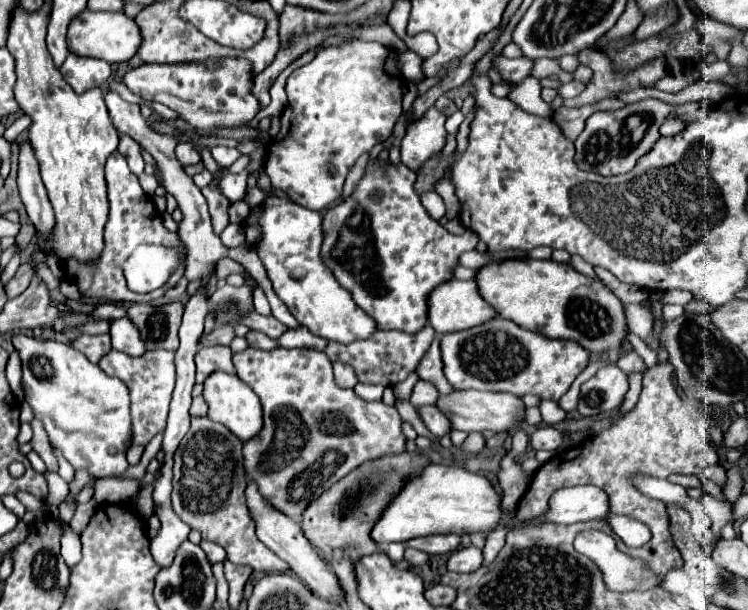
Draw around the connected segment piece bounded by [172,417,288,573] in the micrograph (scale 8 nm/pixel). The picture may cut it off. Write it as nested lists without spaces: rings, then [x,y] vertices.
[[[192,417],[190,431],[174,453],[172,473],[172,509],[186,525],[190,525],[190,529],[200,531],[204,541],[224,547],[228,561],[236,565],[250,565],[262,573],[288,571],[288,565],[262,545],[254,533],[254,523],[244,497],[246,471],[242,441],[230,429],[208,417]]]

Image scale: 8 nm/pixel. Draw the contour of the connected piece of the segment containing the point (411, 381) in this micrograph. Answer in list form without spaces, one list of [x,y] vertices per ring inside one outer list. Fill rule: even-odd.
[[[411,373],[407,379],[397,383],[393,387],[393,392],[397,400],[409,401],[414,385],[420,380],[417,373]]]

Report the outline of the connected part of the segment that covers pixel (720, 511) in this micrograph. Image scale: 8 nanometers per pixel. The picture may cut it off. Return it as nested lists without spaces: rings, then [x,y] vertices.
[[[706,492],[703,493],[701,502],[706,513],[708,513],[711,518],[711,529],[719,540],[721,529],[731,521],[732,505],[727,502],[717,500]]]

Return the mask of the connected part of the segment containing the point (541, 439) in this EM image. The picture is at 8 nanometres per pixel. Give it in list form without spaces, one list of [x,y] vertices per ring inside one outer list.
[[[538,427],[534,429],[534,433],[530,435],[530,445],[538,451],[538,449],[550,449],[550,451],[556,451],[560,449],[564,441],[564,433],[558,431],[556,427]]]

